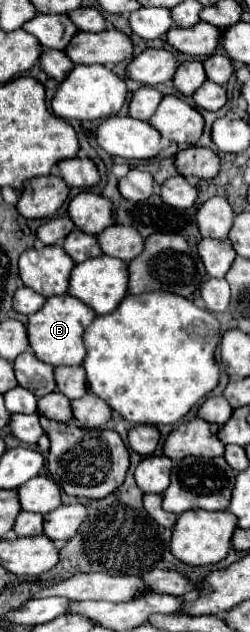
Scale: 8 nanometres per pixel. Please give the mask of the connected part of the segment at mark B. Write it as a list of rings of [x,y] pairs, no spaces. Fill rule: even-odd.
[[[63,294],[63,296],[51,296],[43,308],[35,314],[29,316],[27,322],[27,338],[29,338],[29,346],[33,348],[33,354],[54,367],[77,366],[81,365],[85,358],[85,346],[83,346],[83,330],[93,322],[95,312],[85,306],[81,300]]]

